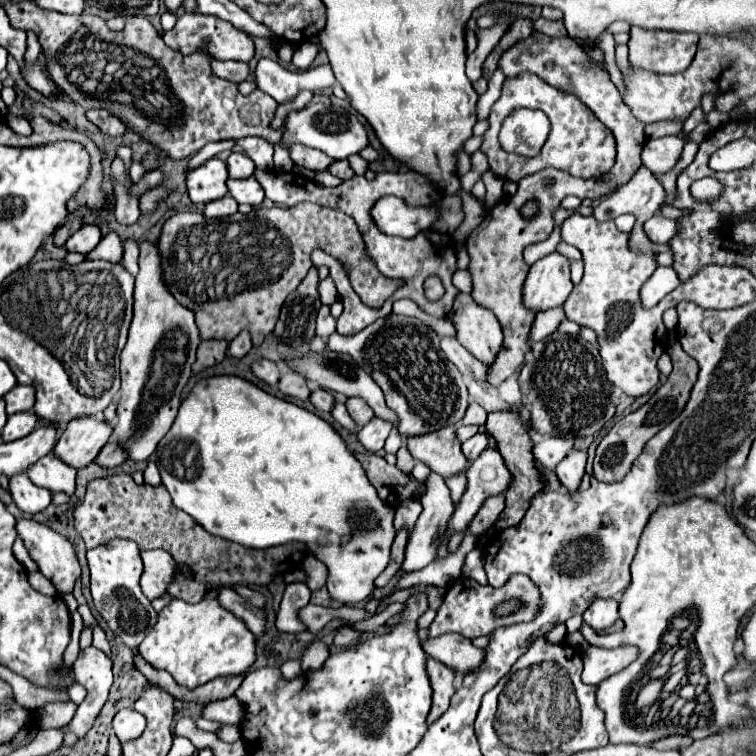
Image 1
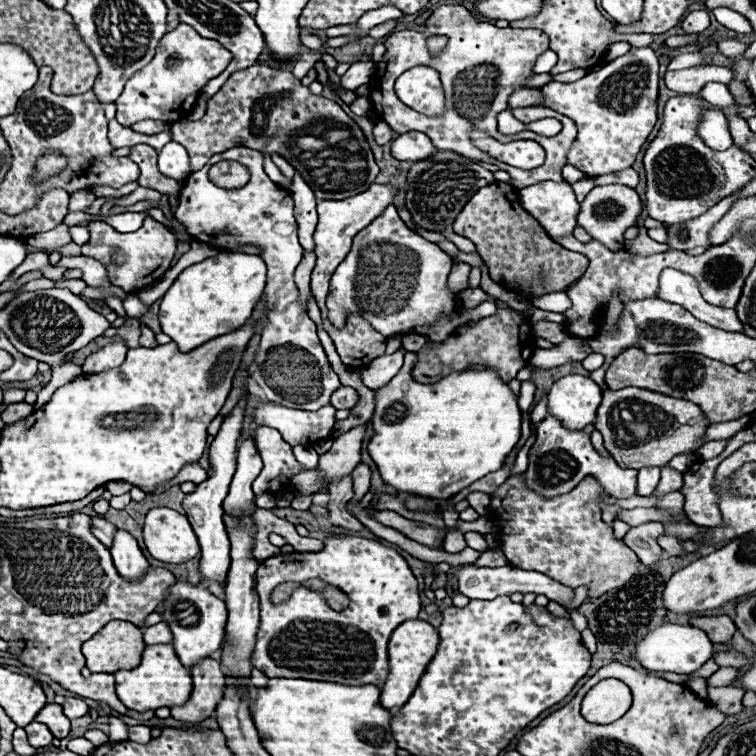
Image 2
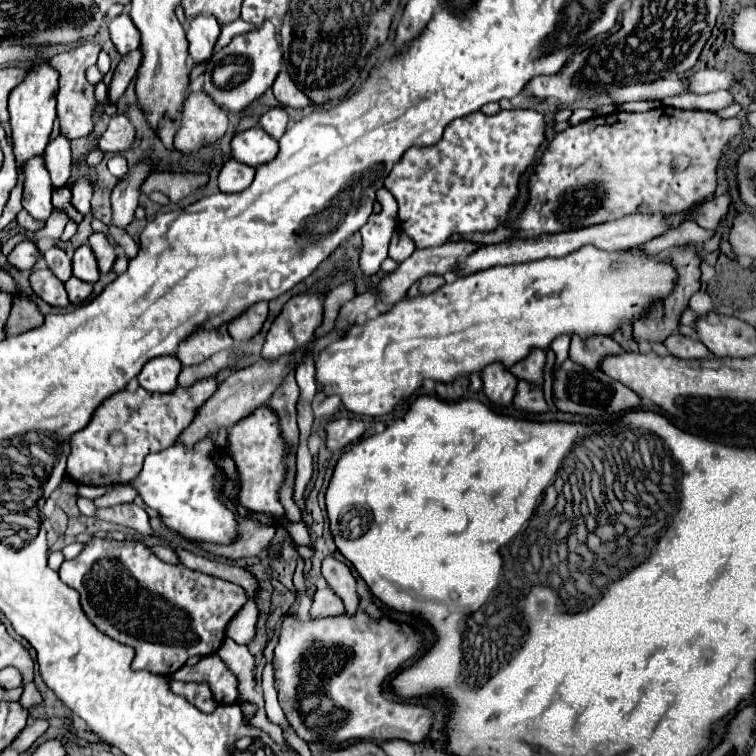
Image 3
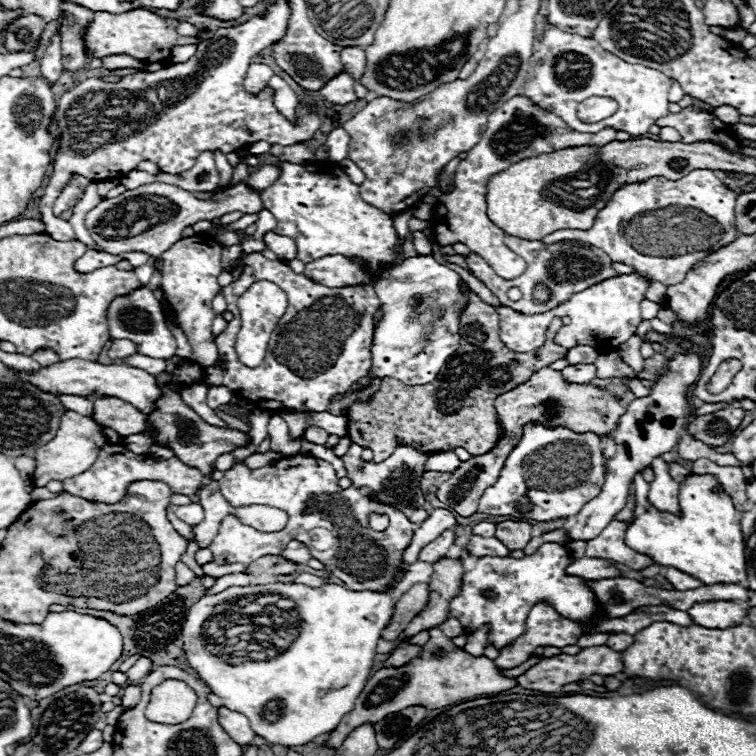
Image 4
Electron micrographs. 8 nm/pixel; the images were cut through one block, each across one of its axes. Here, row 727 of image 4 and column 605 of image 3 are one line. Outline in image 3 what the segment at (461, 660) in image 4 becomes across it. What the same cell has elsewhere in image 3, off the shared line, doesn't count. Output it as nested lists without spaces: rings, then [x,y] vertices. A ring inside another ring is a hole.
[[[572,336],[572,342],[570,342],[570,360],[588,370],[600,370],[600,362],[604,358],[616,356],[622,352],[624,352],[622,346],[608,336],[594,336],[592,340],[588,340],[588,344]]]

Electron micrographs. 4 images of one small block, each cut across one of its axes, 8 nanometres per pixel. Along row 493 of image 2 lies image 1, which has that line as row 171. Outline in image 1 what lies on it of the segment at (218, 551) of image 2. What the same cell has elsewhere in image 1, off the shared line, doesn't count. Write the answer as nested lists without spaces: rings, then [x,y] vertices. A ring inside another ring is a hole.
[[[212,158],[188,174],[186,178],[188,196],[194,204],[208,204],[212,200],[218,200],[228,194],[226,180],[228,180],[226,164],[218,158]]]

